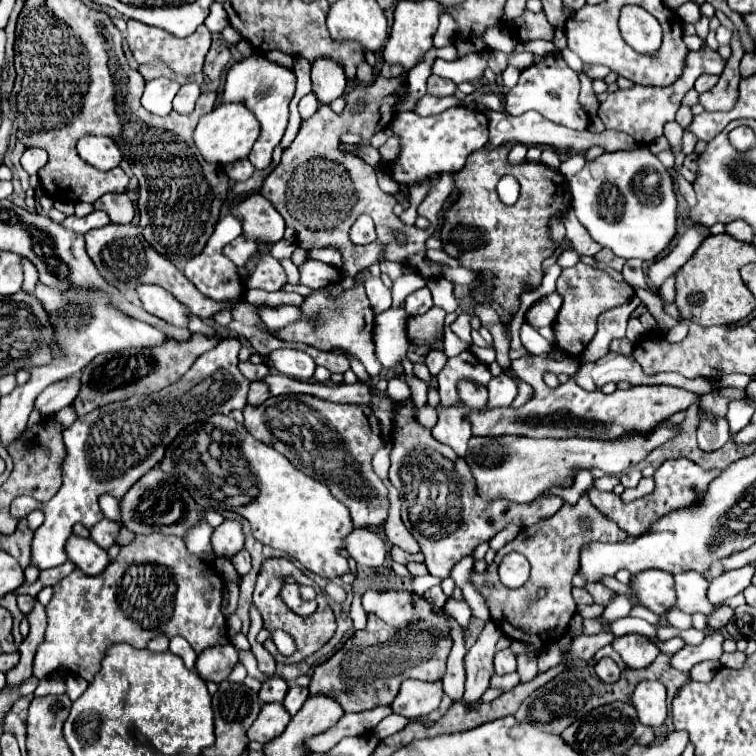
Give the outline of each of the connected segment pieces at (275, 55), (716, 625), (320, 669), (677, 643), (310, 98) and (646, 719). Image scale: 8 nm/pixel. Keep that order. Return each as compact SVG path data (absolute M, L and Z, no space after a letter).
M278 49L268 51L268 53L266 53L266 57L268 57L270 61L274 61L274 63L280 63L280 65L286 65L286 67L290 67L290 65L292 65L292 61L294 61L294 57L292 57L292 55L288 55L288 53L284 53L284 51L278 51Z
M720 605L720 607L708 617L710 629L722 629L722 627L730 621L732 615L734 615L734 611L732 611L728 605Z
M368 615L364 631L354 633L340 651L314 667L310 695L328 691L328 695L336 695L336 701L340 701L344 711L350 713L374 709L378 705L392 705L404 679L440 681L446 671L450 649L452 639L428 635L428 631L420 631L418 627L412 627L408 633L396 633L382 619L376 619L376 615Z
M674 637L674 639L668 639L668 641L660 641L660 639L654 639L654 643L658 645L658 649L660 651L670 651L670 653L676 653L676 651L680 651L684 645L686 645L686 641L684 639L680 639L680 637Z
M314 93L304 95L304 97L300 99L300 115L302 115L302 119L312 117L318 107L320 107L320 101L318 101L318 97L316 97Z
M642 681L632 693L632 705L638 711L640 723L644 723L648 727L662 727L668 717L664 683Z

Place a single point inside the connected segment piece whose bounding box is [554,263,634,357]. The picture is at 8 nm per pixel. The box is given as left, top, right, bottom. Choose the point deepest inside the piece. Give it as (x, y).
(587, 292)

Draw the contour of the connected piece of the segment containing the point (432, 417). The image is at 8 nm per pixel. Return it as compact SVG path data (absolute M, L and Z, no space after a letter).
M424 405L422 409L418 409L418 421L424 425L424 427L428 427L428 429L432 429L434 425L436 425L436 409L432 409L430 405Z

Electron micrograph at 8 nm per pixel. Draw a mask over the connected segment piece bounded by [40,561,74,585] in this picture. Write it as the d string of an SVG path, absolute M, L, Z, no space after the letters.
M66 561L66 563L60 565L60 567L42 571L42 573L40 573L40 581L42 581L44 585L56 585L56 583L60 583L64 577L68 577L72 571L74 571L74 565L72 565L70 561Z

